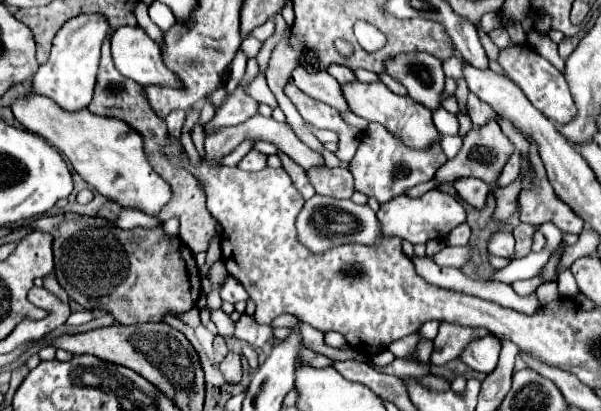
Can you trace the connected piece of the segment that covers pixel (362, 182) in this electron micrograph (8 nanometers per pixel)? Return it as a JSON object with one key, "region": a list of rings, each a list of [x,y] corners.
{"region":[[[370,123],[368,129],[364,131],[364,135],[360,137],[360,147],[358,147],[354,159],[350,161],[348,169],[354,175],[356,191],[360,191],[368,197],[376,197],[378,203],[386,203],[398,195],[404,195],[410,187],[430,181],[434,177],[434,173],[446,161],[448,161],[448,157],[444,155],[442,147],[438,143],[434,143],[428,149],[420,149],[420,151],[410,149],[400,141],[400,137],[392,135],[380,123]]]}

